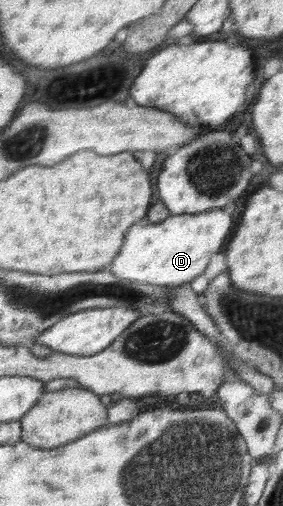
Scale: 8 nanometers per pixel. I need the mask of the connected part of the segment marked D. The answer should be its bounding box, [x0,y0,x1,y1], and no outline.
[108,209,232,286]

